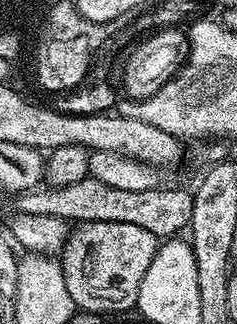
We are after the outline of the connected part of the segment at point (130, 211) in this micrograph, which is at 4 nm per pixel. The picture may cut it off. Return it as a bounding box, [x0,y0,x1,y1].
[18,179,194,238]

